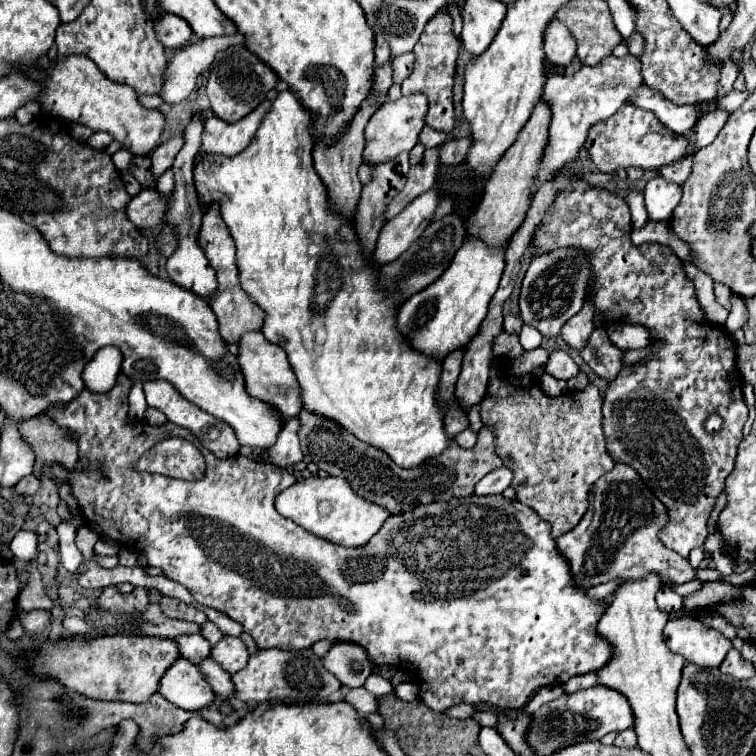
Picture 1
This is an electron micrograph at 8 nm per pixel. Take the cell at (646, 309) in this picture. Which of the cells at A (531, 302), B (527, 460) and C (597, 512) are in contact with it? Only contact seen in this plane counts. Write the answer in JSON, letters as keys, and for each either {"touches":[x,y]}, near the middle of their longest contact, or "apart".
{"A":{"touches":[581,251]},"B":{"touches":[603,432]},"C":{"touches":[660,502]}}

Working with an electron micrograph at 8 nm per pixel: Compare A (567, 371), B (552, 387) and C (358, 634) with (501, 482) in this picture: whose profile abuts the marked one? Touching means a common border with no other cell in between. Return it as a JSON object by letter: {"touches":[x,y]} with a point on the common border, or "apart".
{"A":"apart","B":"apart","C":{"touches":[487,495]}}

